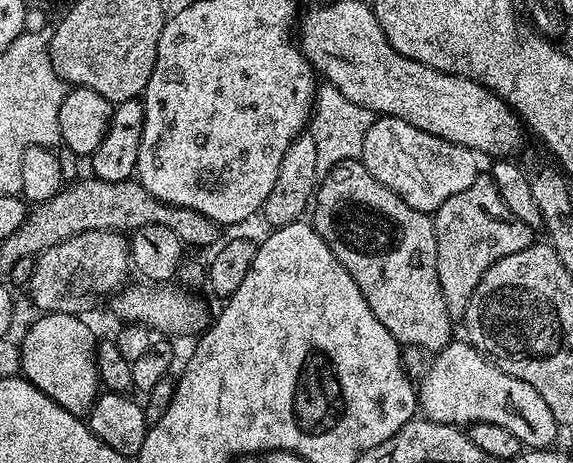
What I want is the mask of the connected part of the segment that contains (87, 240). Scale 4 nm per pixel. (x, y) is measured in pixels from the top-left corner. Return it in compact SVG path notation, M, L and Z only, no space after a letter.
M91 230L42 251L35 259L26 291L37 311L84 316L95 298L111 295L123 287L127 274L130 274L128 238L114 230Z

